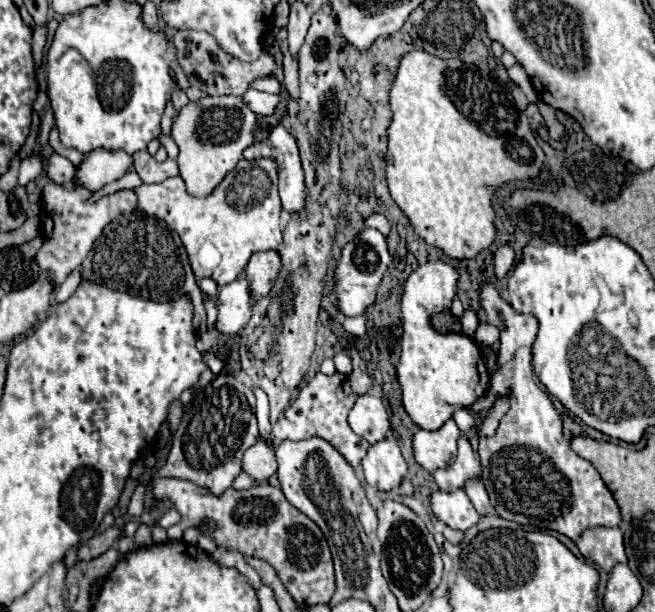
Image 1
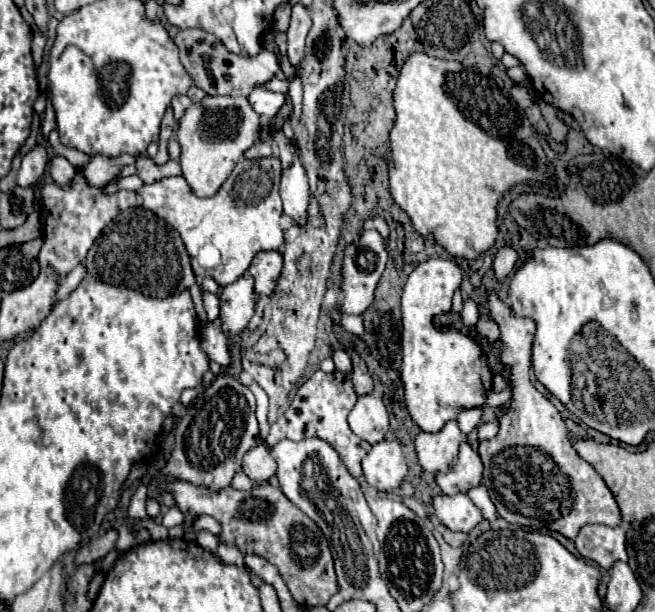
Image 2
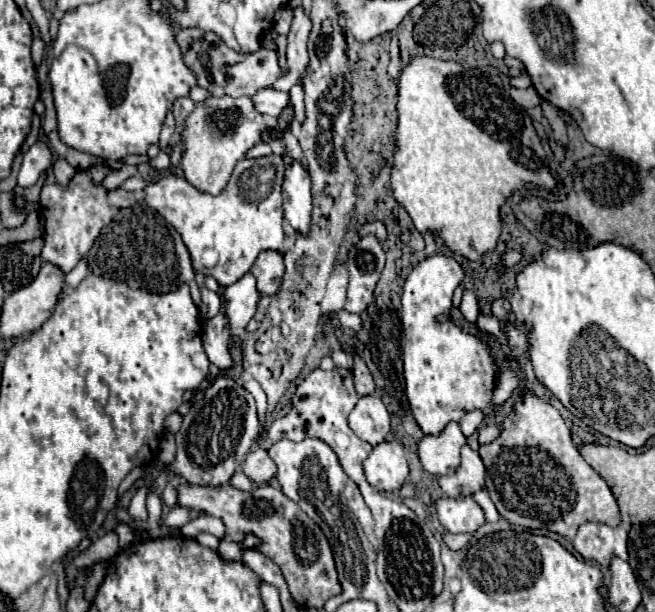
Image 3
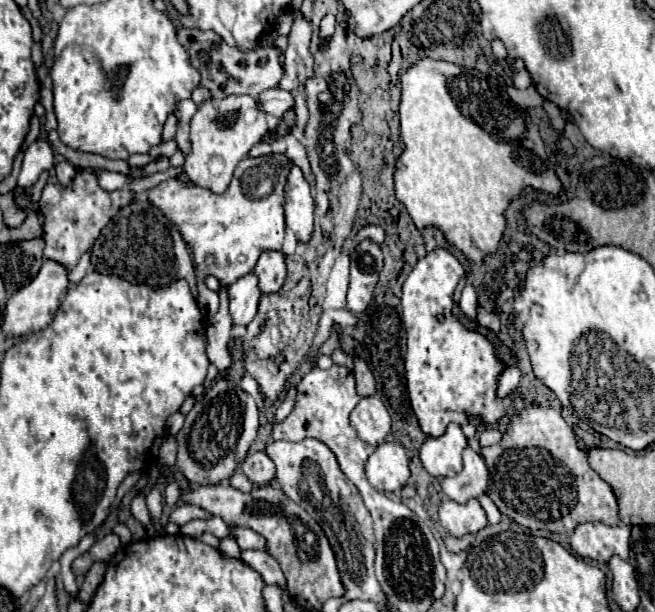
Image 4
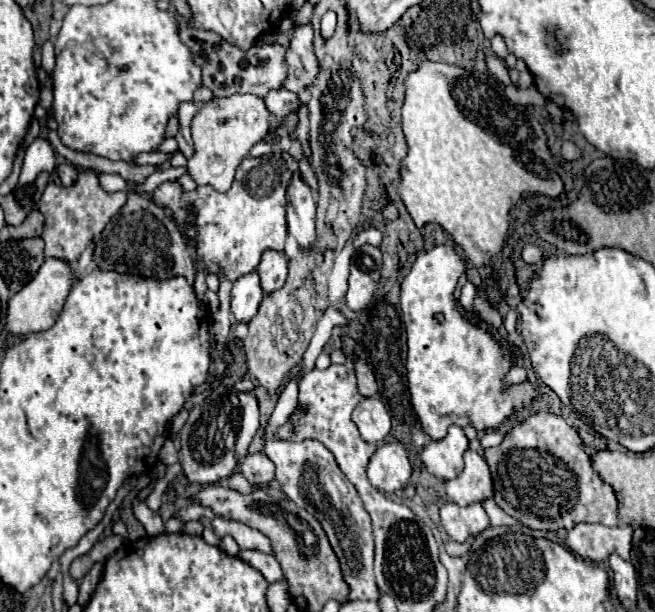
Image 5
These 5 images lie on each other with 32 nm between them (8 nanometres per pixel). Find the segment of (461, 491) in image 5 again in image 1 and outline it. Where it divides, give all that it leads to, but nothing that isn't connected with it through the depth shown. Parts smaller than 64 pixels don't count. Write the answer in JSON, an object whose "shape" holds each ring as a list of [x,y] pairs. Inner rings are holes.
{"shape":[[[466,438],[458,440],[458,454],[456,460],[446,468],[446,470],[436,470],[432,472],[436,484],[444,492],[456,492],[460,488],[466,488],[468,480],[478,480],[482,474],[482,466],[478,456],[474,454],[470,442]]]}

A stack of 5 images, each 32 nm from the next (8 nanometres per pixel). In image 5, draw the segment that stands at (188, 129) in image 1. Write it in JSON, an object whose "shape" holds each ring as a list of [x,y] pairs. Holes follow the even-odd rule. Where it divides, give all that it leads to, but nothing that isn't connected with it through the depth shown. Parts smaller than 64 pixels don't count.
{"shape":[[[236,94],[236,96],[228,96],[228,98],[214,98],[204,108],[200,108],[196,112],[196,116],[192,118],[192,140],[194,140],[196,152],[188,160],[188,174],[194,178],[194,182],[198,186],[210,184],[218,192],[228,192],[232,182],[234,182],[234,174],[236,174],[236,168],[240,166],[240,162],[248,156],[250,148],[268,134],[268,120],[270,120],[270,112],[268,112],[264,100],[260,96],[252,96],[252,94]]]}

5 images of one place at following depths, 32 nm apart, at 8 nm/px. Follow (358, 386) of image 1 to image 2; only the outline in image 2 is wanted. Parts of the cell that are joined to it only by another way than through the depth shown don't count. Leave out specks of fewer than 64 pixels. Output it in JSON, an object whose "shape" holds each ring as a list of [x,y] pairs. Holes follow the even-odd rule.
{"shape":[[[352,352],[352,382],[354,382],[354,390],[358,396],[364,396],[364,394],[370,394],[372,392],[372,376],[364,364],[364,360]]]}

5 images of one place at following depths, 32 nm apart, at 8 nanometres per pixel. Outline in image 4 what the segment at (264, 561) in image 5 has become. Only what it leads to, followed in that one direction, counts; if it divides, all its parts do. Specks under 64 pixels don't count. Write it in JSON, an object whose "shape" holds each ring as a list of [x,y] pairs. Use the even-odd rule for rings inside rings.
{"shape":[[[244,550],[240,554],[240,558],[252,566],[262,578],[266,584],[280,584],[282,588],[286,588],[286,580],[284,580],[284,574],[280,570],[280,564],[268,554],[268,552],[260,552],[260,550]]]}

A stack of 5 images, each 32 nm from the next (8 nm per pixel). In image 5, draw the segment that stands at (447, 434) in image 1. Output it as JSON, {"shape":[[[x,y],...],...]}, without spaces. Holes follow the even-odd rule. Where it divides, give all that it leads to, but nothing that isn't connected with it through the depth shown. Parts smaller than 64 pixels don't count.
{"shape":[[[450,426],[448,436],[438,442],[430,442],[422,452],[422,462],[430,474],[446,482],[456,478],[464,470],[464,452],[468,450],[468,438],[460,426]]]}

